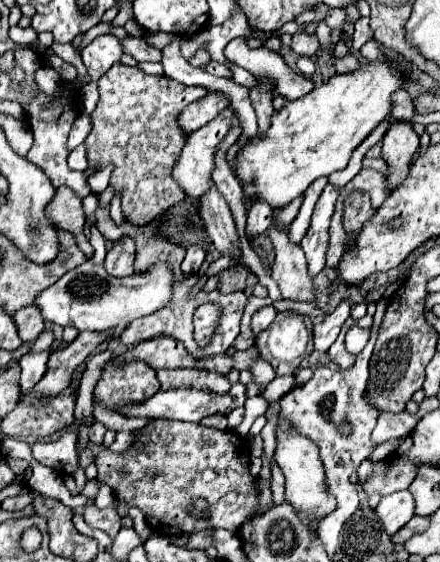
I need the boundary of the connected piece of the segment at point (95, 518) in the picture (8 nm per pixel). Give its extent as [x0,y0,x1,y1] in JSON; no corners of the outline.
[84,503,120,539]

